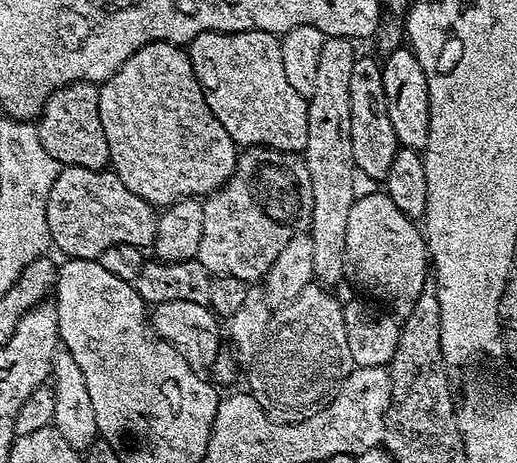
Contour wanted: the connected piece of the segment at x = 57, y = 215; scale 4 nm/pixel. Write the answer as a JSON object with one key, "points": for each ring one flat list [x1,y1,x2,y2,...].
{"points":[[61,166,55,176,55,184,51,184,49,194,45,198,47,208,47,228,49,240,54,247,62,250,65,258,100,259,111,244,135,244,142,248,152,247,157,231,158,211,143,196,135,196,123,180,113,173,112,169,92,170,78,166]]}

